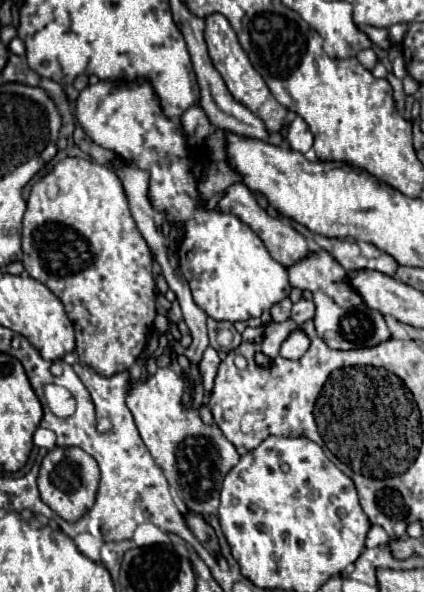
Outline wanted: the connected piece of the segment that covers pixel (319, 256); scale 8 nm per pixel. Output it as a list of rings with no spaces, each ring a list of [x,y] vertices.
[[[317,250],[305,256],[303,260],[297,260],[289,268],[289,282],[295,288],[311,290],[313,302],[315,302],[315,328],[317,334],[325,340],[325,344],[333,350],[353,350],[353,348],[367,348],[377,346],[379,342],[385,342],[391,334],[383,320],[383,314],[373,312],[349,284],[345,284],[347,272],[337,264],[333,256],[329,256],[327,250]]]

